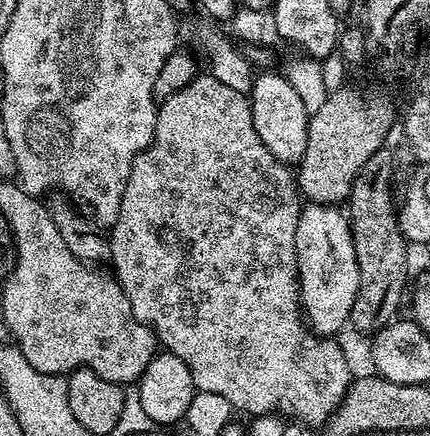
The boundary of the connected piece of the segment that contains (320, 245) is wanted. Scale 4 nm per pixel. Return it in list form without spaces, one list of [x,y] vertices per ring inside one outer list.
[[[307,203],[300,208],[295,254],[299,272],[299,299],[305,320],[320,335],[335,335],[351,320],[353,299],[357,299],[359,268],[353,247],[351,223],[346,212],[335,205]]]

